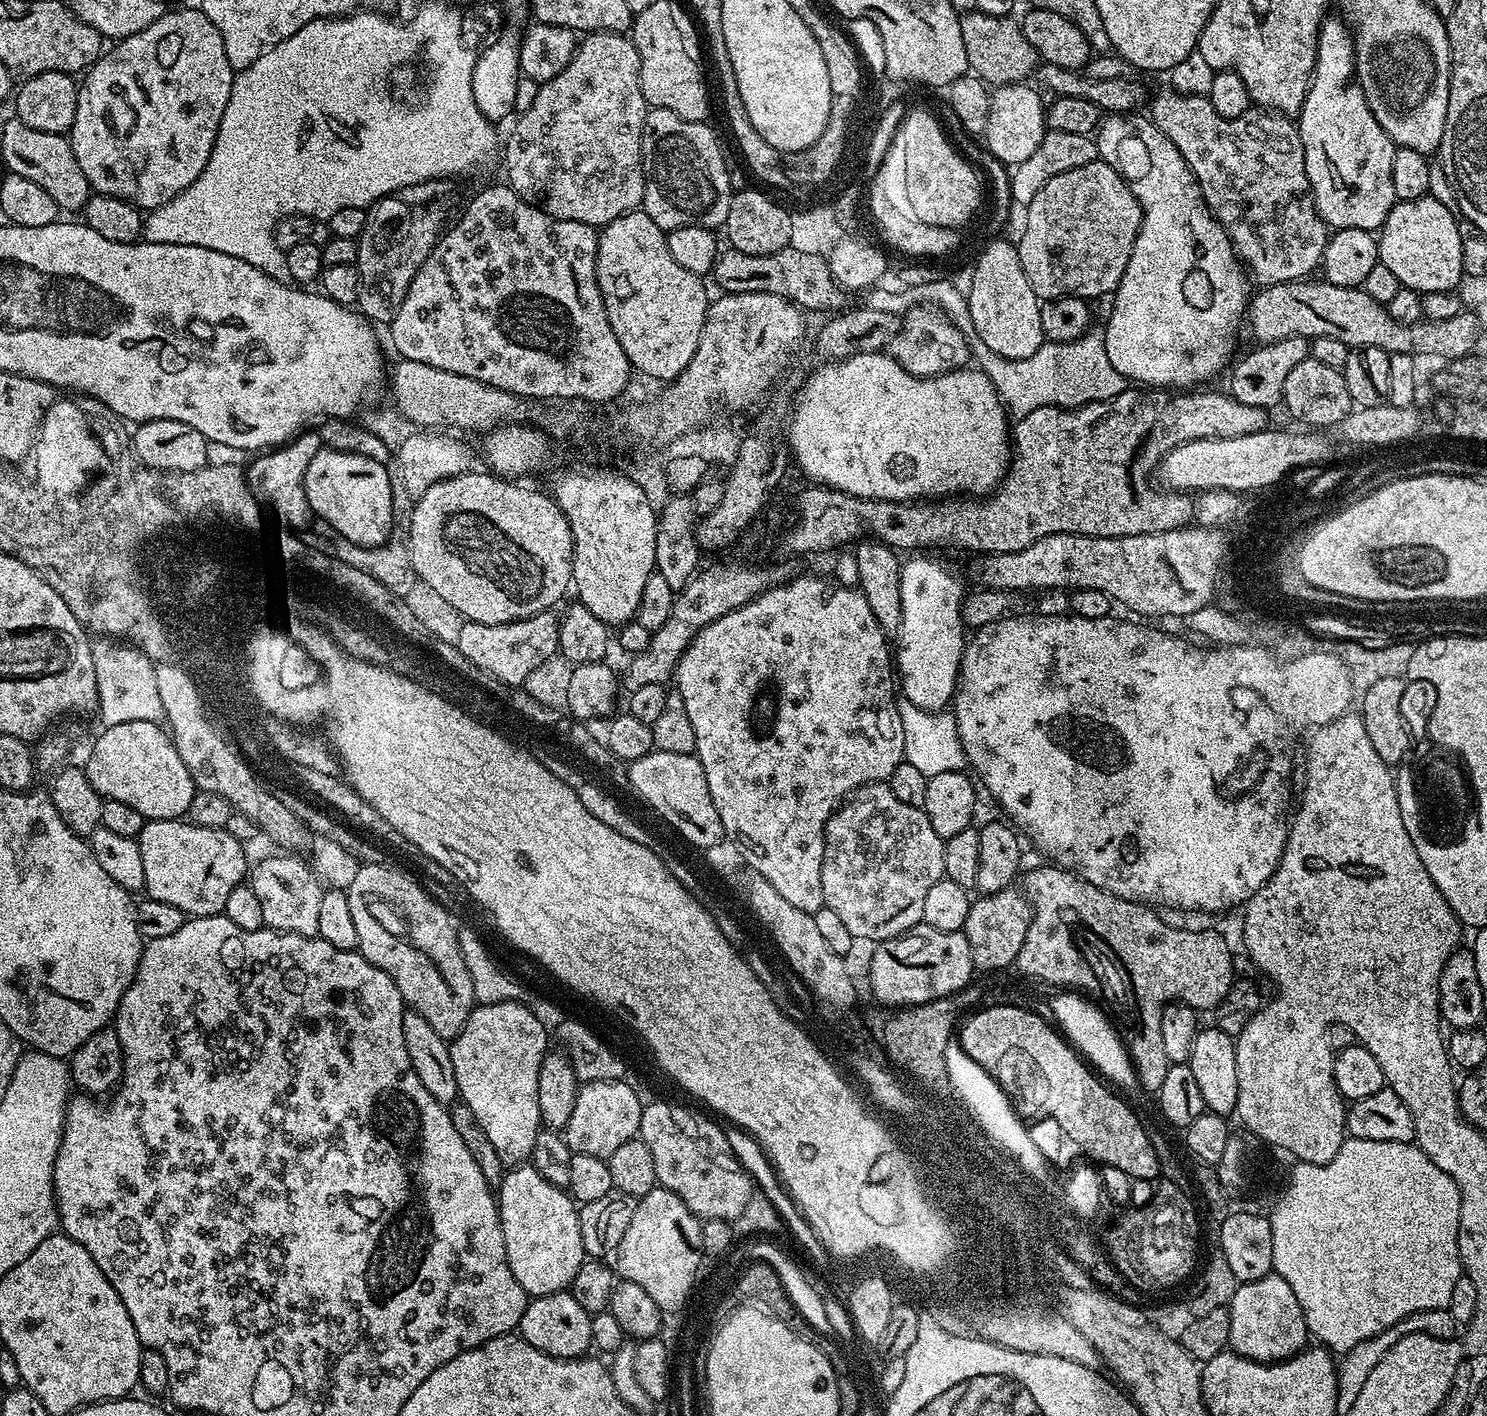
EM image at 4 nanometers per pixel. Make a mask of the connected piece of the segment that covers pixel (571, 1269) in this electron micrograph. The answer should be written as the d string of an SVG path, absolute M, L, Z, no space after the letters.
M525 1162L505 1171L498 1189L498 1207L502 1238L506 1238L506 1258L514 1278L518 1278L518 1286L522 1286L522 1290L532 1298L565 1291L571 1285L574 1274L578 1274L578 1266L582 1266L586 1258L576 1201L565 1189L542 1178L542 1174L538 1174L538 1170L531 1163Z

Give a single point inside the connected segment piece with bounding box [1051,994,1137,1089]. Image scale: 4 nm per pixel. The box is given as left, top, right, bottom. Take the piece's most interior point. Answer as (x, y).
(1087, 1028)

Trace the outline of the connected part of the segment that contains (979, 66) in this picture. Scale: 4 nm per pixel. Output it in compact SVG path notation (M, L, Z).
M981 12L961 15L962 46L966 46L966 58L971 75L977 76L989 86L1023 84L1038 67L1038 54L1034 50L1029 33L1023 32L1011 15L995 16Z

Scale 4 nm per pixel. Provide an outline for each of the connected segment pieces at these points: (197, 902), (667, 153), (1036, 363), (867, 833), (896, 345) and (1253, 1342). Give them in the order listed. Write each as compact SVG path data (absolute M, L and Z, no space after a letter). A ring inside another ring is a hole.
M184 818L149 820L138 839L146 873L144 892L158 902L178 906L188 918L221 915L230 890L245 883L250 872L250 860L244 857L245 845L225 828L198 826Z
M652 108L644 120L640 161L644 163L644 203L642 210L659 228L671 230L700 224L719 229L730 214L734 195L724 152L707 123L687 120L674 110Z
M1089 330L1076 340L1061 344L1045 342L1030 358L1011 360L990 351L983 355L982 371L1000 395L1005 409L1016 418L1042 406L1080 408L1083 404L1097 404L1100 400L1112 400L1126 390L1124 376L1110 366L1104 333L1100 330Z
M887 783L864 784L844 801L824 827L824 853L822 854L822 894L824 907L834 910L857 940L892 940L912 931L923 921L922 905L926 893L934 882L945 879L942 866L944 840L934 834L930 818L923 808L906 806L906 802L894 798Z
M917 306L905 312L899 321L898 335L890 344L890 355L912 376L941 376L944 372L969 367L972 352L968 349L968 340L943 312L931 306Z
M1269 1274L1254 1282L1240 1284L1232 1295L1232 1302L1227 1305L1227 1310L1230 1318L1228 1343L1231 1351L1248 1360L1261 1360L1263 1364L1289 1360L1309 1343L1302 1306L1298 1306L1298 1298L1294 1298L1294 1290L1290 1290L1286 1278Z

